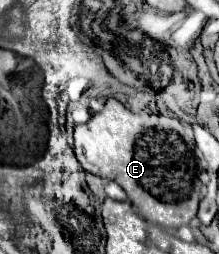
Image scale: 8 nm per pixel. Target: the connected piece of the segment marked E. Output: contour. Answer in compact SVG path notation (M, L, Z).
M109 98L105 108L93 114L87 124L75 126L73 148L81 166L91 174L117 182L145 220L163 228L179 228L197 216L201 188L197 162L179 134L181 128L177 118L139 116L119 100Z

